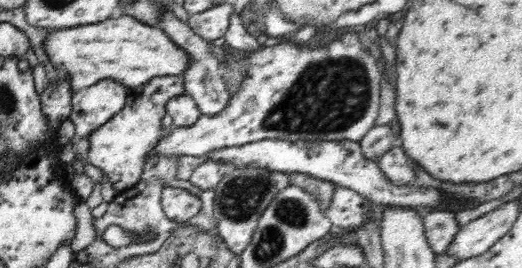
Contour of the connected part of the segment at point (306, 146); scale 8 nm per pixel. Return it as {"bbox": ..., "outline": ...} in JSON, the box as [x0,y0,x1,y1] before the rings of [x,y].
{"bbox":[206,139,446,207],"outline":[[[262,139],[262,141],[247,143],[241,146],[220,148],[206,154],[207,161],[230,166],[230,169],[248,169],[260,167],[266,171],[278,173],[305,173],[310,177],[331,181],[360,193],[363,197],[386,207],[440,207],[446,198],[438,194],[438,190],[412,188],[392,185],[380,171],[377,161],[366,159],[361,152],[359,142],[350,140],[306,141],[293,142],[284,139]]]}

